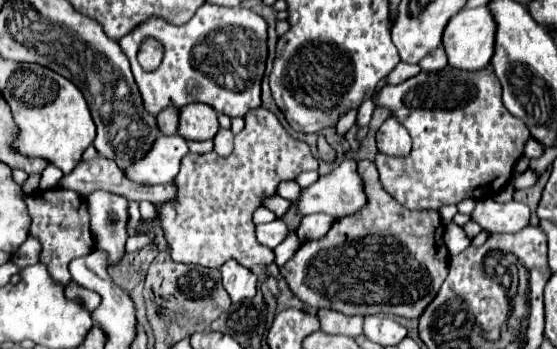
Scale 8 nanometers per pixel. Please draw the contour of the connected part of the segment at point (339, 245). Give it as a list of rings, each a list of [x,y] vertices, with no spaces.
[[[358,161],[358,173],[364,181],[366,205],[354,215],[336,219],[330,231],[316,241],[304,241],[290,261],[280,267],[290,291],[310,307],[326,307],[344,315],[398,315],[418,319],[420,311],[436,297],[440,283],[448,275],[448,249],[442,241],[444,227],[436,211],[410,211],[396,203],[380,185],[376,165]]]

